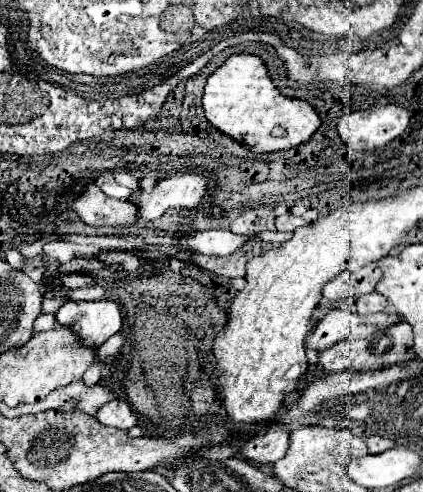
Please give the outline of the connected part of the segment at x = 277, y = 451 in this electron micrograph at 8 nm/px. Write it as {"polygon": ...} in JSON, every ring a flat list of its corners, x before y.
{"polygon":[[271,429,263,435,255,435,241,445,241,455,255,463,275,463,287,453,289,447,289,431]]}

